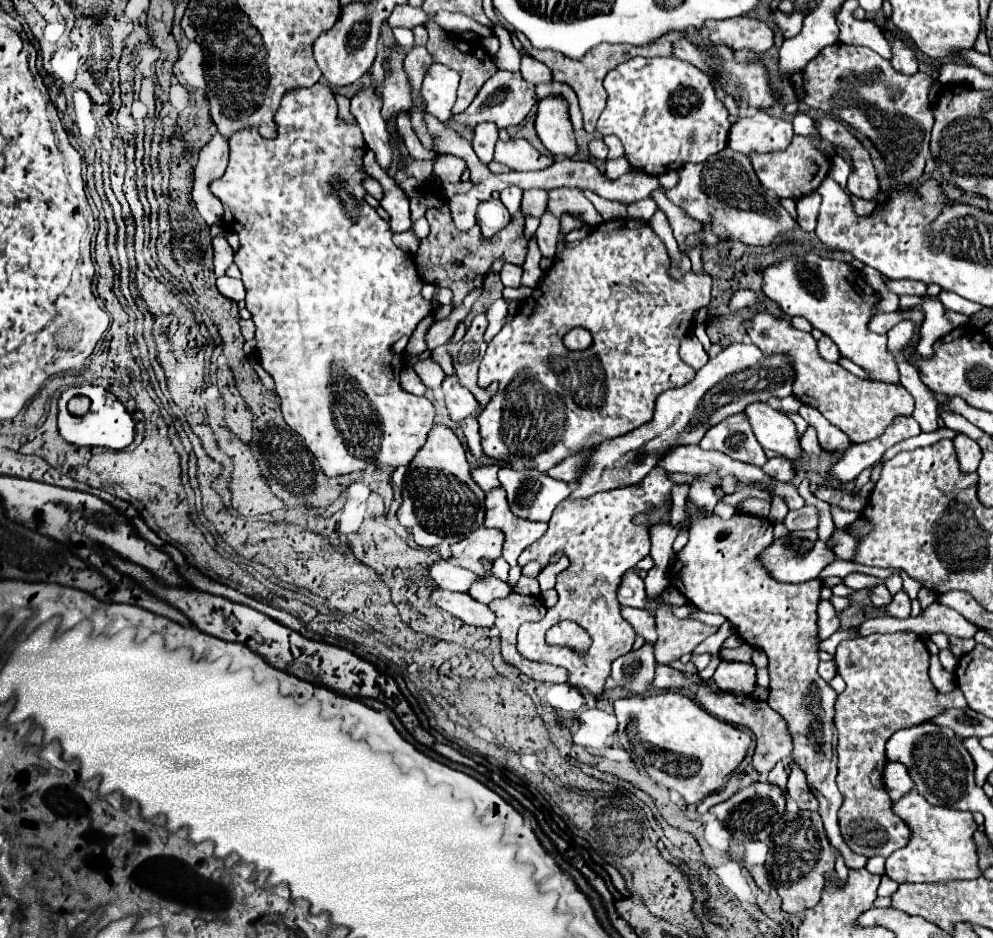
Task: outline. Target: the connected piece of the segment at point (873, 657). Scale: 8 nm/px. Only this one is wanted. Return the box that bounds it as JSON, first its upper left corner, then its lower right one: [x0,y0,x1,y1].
[835,631,967,859]

